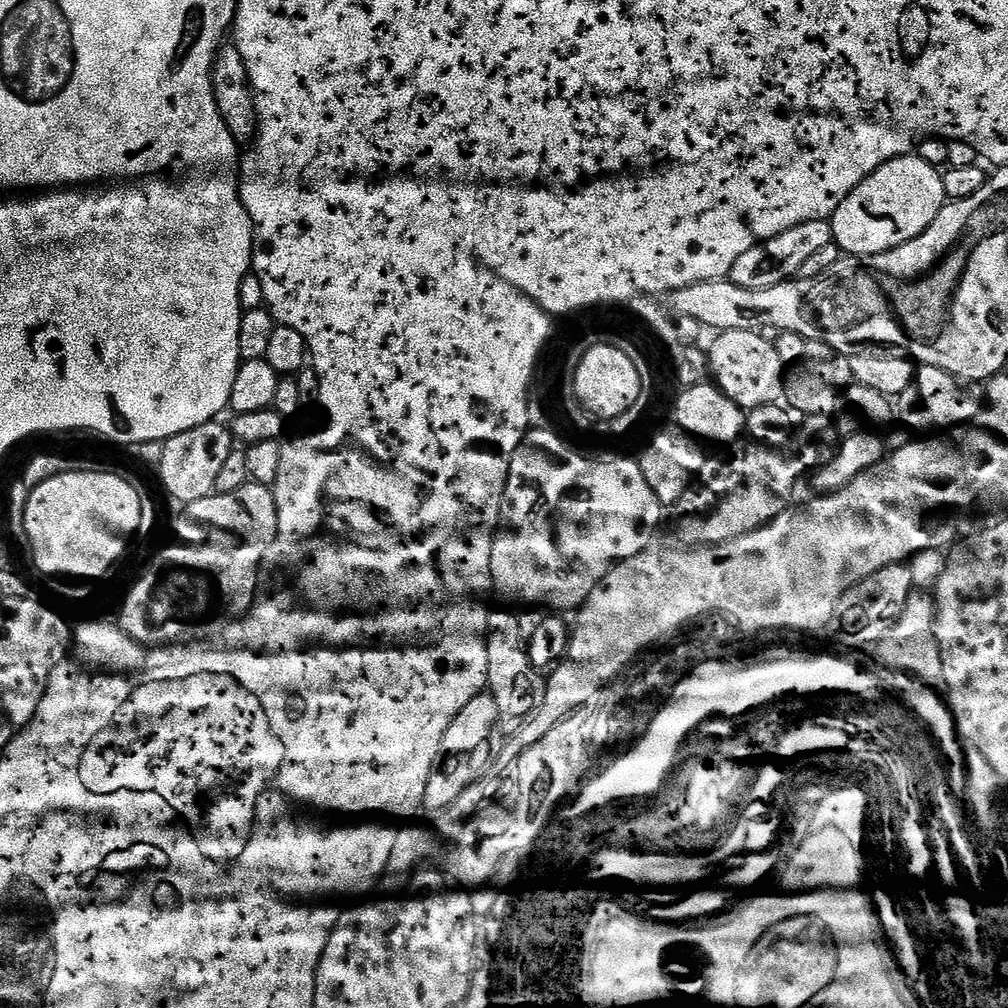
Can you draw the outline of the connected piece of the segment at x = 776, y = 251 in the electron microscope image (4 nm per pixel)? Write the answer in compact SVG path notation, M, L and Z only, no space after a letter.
M827 220L802 222L742 254L738 262L730 270L727 279L733 284L742 286L746 290L770 290L770 286L778 286L782 282L799 277L802 265L818 250L823 250L833 243L832 226Z

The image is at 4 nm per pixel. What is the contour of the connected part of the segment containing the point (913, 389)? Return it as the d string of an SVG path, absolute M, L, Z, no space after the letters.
M921 367L916 373L916 381L898 397L898 416L901 416L916 434L932 434L935 428L951 430L957 426L975 421L986 400L986 388L980 382L965 382L951 376L941 368Z

